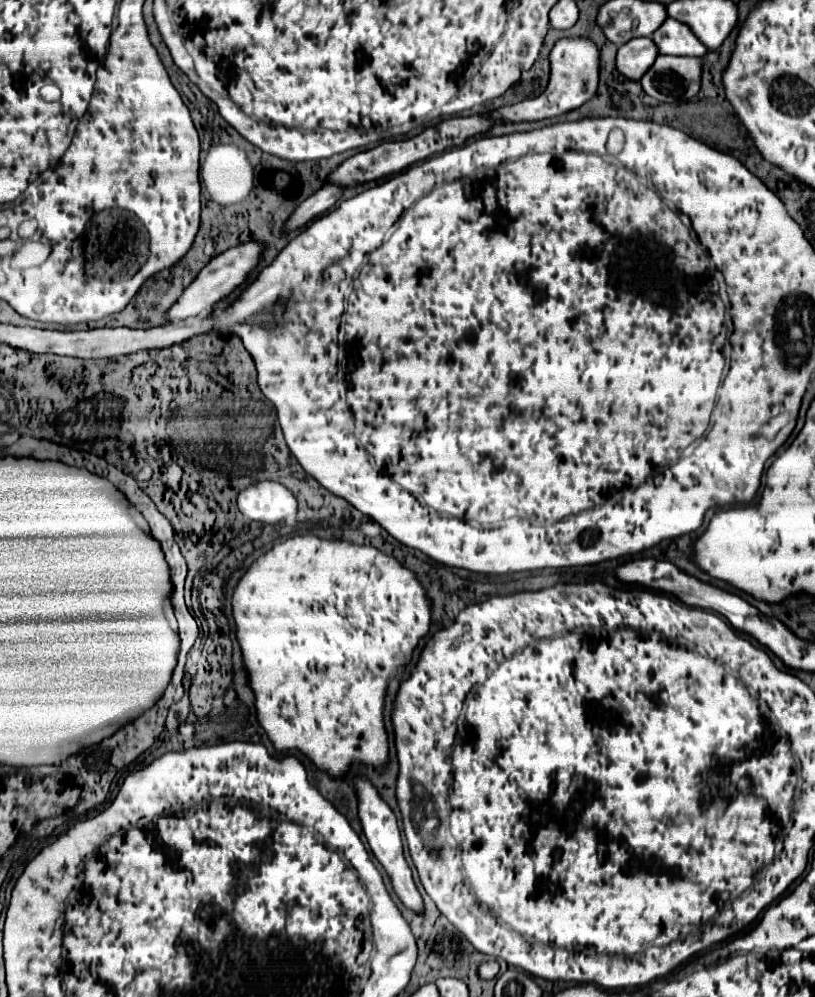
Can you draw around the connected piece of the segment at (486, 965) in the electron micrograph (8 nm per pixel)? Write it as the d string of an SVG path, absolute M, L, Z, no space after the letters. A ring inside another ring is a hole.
M488 960L488 962L482 962L482 966L478 968L478 976L482 980L492 980L498 974L498 970L500 970L498 962L496 960Z

